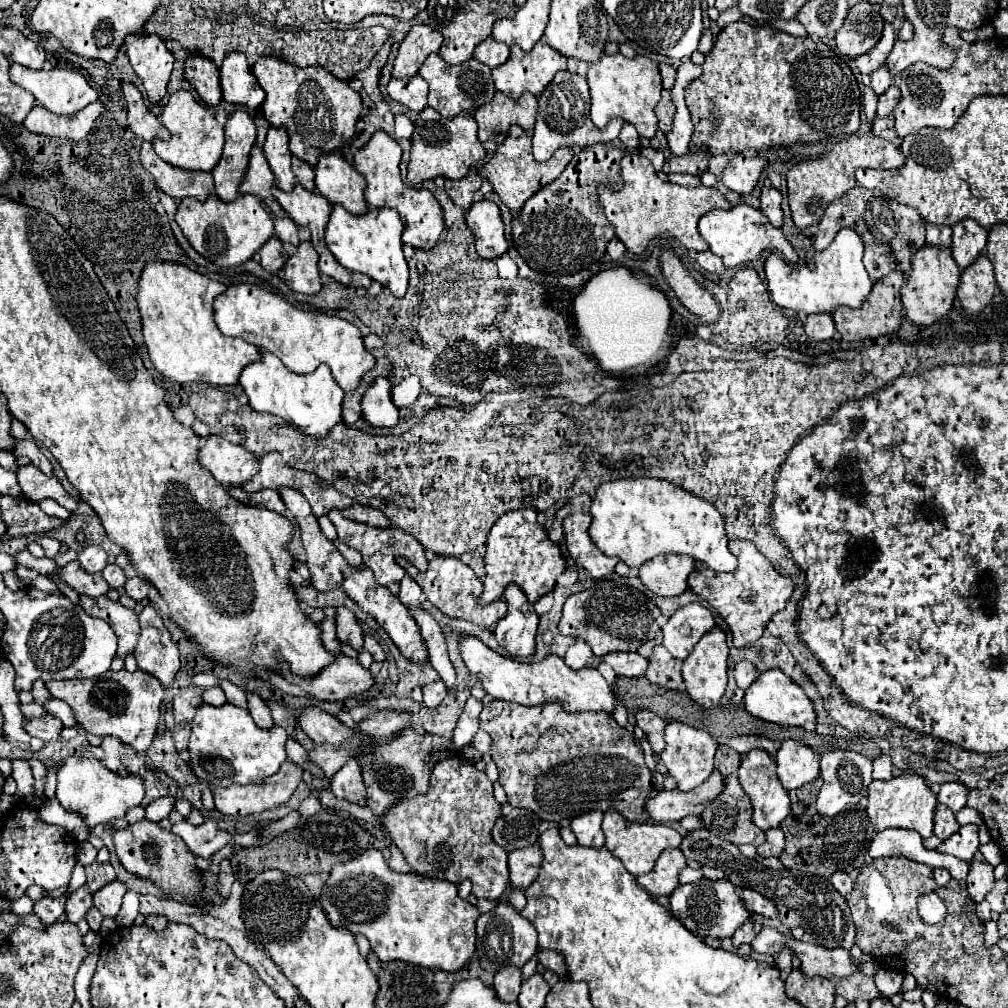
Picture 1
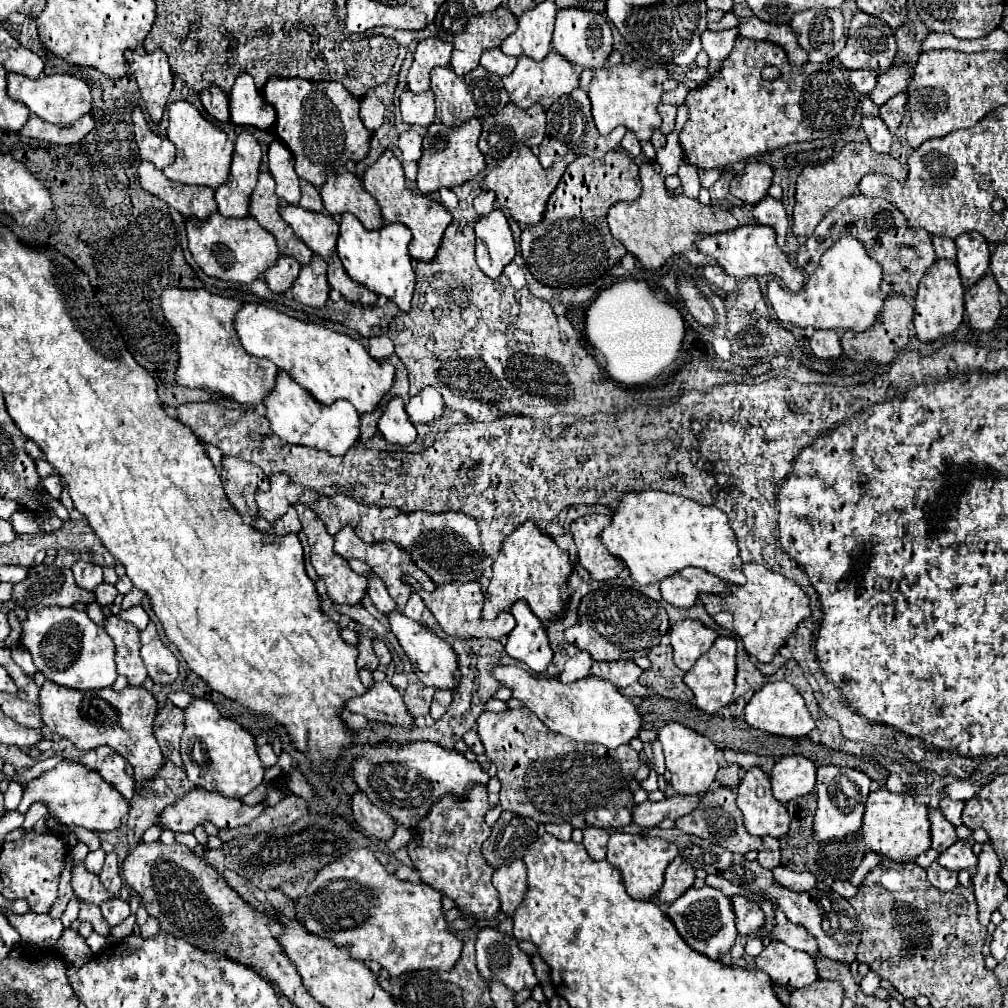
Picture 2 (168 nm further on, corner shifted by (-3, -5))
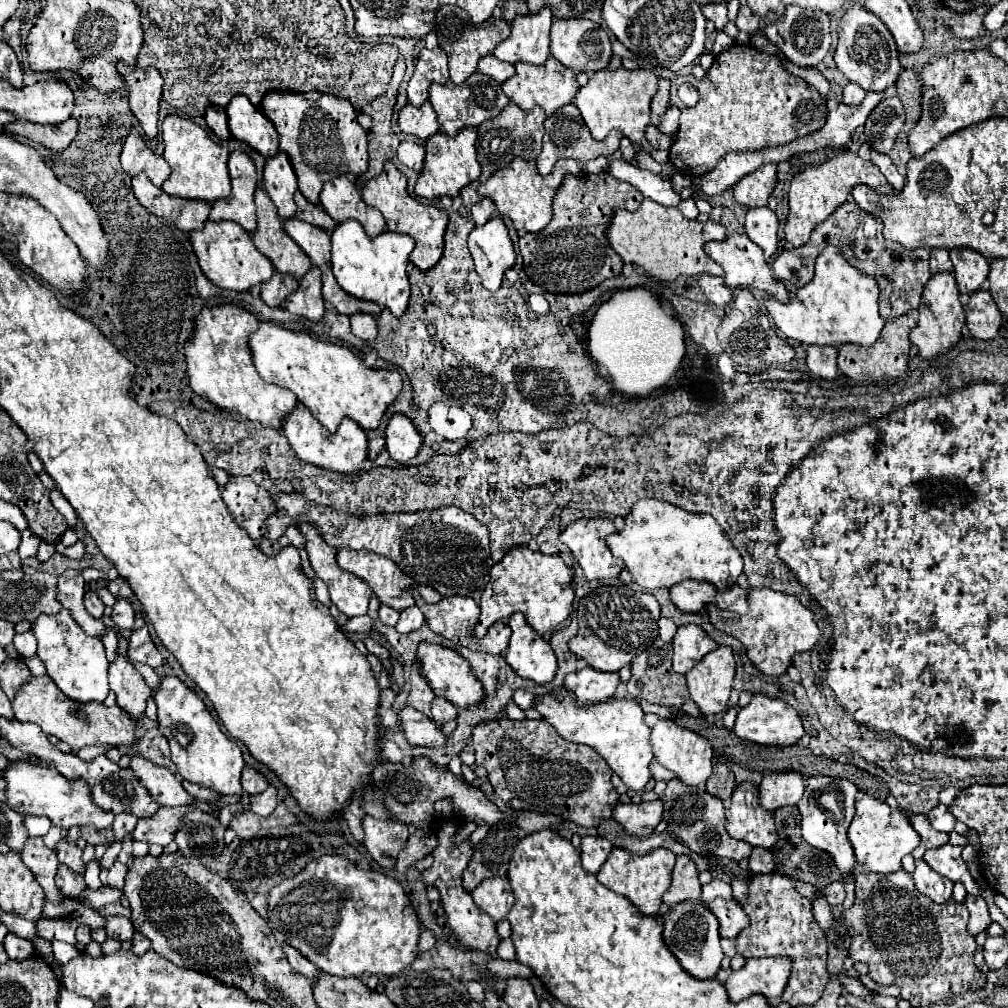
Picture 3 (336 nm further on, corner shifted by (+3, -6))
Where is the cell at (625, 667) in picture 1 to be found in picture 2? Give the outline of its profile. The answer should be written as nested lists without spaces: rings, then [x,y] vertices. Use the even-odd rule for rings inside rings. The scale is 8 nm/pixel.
[[[620,660],[620,662],[594,662],[590,668],[590,676],[602,678],[612,682],[618,688],[626,688],[638,680],[642,674],[642,668],[638,668],[632,660]]]

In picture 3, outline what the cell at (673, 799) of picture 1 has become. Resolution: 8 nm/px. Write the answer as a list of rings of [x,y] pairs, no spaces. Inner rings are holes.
[[[656,799],[656,801],[642,801],[642,803],[620,803],[614,809],[614,819],[632,835],[640,835],[640,837],[650,837],[654,827],[662,821],[664,815],[664,801]]]

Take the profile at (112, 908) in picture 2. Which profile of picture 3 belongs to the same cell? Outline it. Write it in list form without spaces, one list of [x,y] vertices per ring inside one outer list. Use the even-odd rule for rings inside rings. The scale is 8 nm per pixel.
[[[112,915],[112,917],[104,917],[106,921],[106,933],[108,937],[112,939],[118,939],[118,941],[126,941],[126,939],[132,939],[132,933],[134,933],[134,927],[130,923],[130,919],[122,917],[122,915]]]

